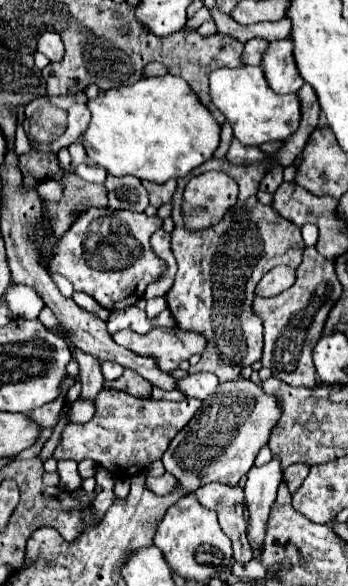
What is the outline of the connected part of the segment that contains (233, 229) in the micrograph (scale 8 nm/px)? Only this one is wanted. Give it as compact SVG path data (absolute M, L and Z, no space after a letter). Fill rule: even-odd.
M227 158L209 160L209 164L201 164L201 168L195 168L189 176L179 178L172 197L171 218L175 222L175 230L171 250L177 258L179 270L173 288L165 298L177 326L197 330L207 336L207 348L197 366L191 370L213 372L221 382L235 380L243 366L251 366L261 360L263 326L259 316L253 316L251 312L257 282L279 264L299 266L305 250L301 228L281 218L271 206L257 202L255 194L263 174L265 166L235 166ZM205 170L221 170L235 178L239 184L239 198L219 224L201 232L189 232L181 220L181 196L185 184Z

